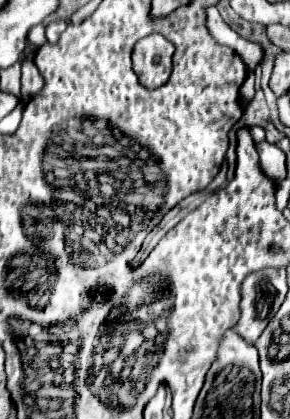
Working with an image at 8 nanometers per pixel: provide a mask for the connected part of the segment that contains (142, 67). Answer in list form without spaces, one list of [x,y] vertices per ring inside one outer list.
[[[163,36],[142,38],[132,52],[134,72],[146,88],[162,86],[172,72],[174,45]]]

